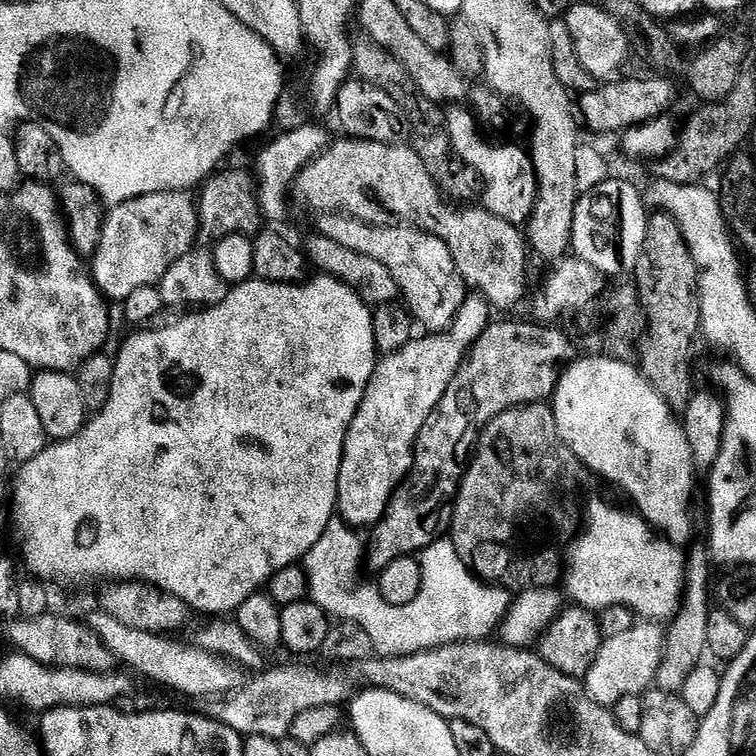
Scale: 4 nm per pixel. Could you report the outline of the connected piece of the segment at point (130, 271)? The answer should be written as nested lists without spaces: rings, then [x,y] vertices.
[[[191,191],[155,192],[127,200],[109,207],[104,217],[102,236],[96,252],[90,258],[90,271],[96,289],[109,301],[122,302],[134,294],[134,290],[142,290],[159,285],[160,279],[188,252],[197,247],[200,235],[200,210],[198,200]]]

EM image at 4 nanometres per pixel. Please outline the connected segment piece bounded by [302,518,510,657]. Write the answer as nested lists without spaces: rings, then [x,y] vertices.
[[[333,518],[326,526],[326,530],[322,534],[322,538],[318,538],[318,542],[314,542],[314,546],[308,551],[307,556],[302,561],[302,567],[305,574],[308,576],[308,596],[312,603],[317,604],[324,612],[328,613],[329,617],[335,618],[340,622],[347,622],[349,624],[357,624],[362,626],[362,630],[366,630],[366,634],[370,634],[370,638],[374,642],[376,652],[381,657],[386,656],[409,656],[410,654],[418,654],[419,652],[425,652],[431,648],[441,648],[444,644],[458,644],[461,642],[480,642],[488,636],[497,631],[500,625],[504,622],[504,615],[508,613],[508,605],[510,603],[509,589],[501,588],[499,586],[493,586],[475,576],[472,575],[472,571],[462,562],[462,558],[458,558],[458,550],[454,550],[451,539],[445,538],[442,540],[435,540],[435,542],[427,548],[419,557],[420,569],[422,570],[422,590],[418,590],[418,598],[414,598],[414,602],[406,602],[406,606],[390,606],[382,597],[380,597],[380,589],[375,583],[372,584],[360,584],[360,568],[362,572],[362,561],[366,556],[366,548],[362,543],[361,533],[353,530],[339,518]]]

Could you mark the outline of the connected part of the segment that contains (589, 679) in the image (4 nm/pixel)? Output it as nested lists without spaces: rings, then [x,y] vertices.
[[[637,622],[633,628],[626,630],[626,634],[618,634],[614,638],[605,640],[598,650],[598,658],[594,658],[594,666],[590,666],[588,675],[583,677],[582,683],[588,697],[596,704],[613,706],[620,698],[627,695],[640,696],[655,685],[658,666],[662,662],[664,653],[665,629],[656,622]]]

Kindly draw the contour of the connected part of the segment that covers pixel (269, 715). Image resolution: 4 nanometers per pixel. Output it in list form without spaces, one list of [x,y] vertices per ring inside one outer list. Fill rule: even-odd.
[[[292,664],[268,671],[253,675],[256,677],[253,680],[251,677],[243,688],[219,701],[218,719],[245,738],[261,736],[279,742],[291,733],[295,713],[310,710],[316,703],[339,707],[352,694],[351,685],[343,675],[326,674],[316,668],[295,668]]]

